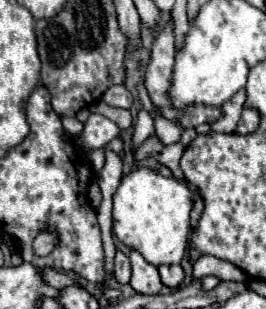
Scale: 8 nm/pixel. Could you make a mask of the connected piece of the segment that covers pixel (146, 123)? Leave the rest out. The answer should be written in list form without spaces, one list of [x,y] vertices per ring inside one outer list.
[[[144,108],[138,110],[138,118],[134,122],[134,134],[132,134],[132,144],[130,144],[130,150],[136,152],[136,148],[140,144],[144,144],[150,136],[154,134],[154,120],[150,116],[150,112],[146,112]]]

